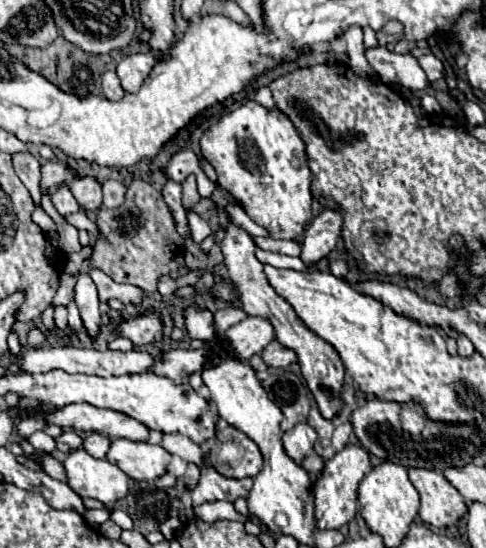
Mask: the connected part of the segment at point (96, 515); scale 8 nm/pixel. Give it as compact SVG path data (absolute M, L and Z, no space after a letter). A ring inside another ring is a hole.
M87 509L83 517L91 526L94 526L110 519L110 512L107 509Z

